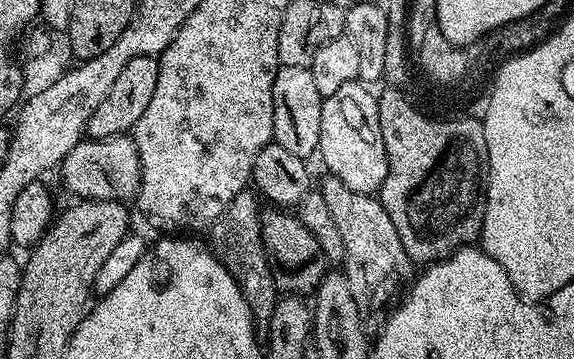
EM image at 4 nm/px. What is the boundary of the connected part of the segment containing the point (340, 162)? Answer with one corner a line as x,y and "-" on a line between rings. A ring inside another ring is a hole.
360,81
343,84
335,96
324,99
321,103
321,119
319,120
319,159
326,166
328,173
338,178
351,188
351,192
363,192
376,195
381,189
383,180
387,180
387,152
383,148
383,136
379,132
379,112
377,98
372,89
366,88

